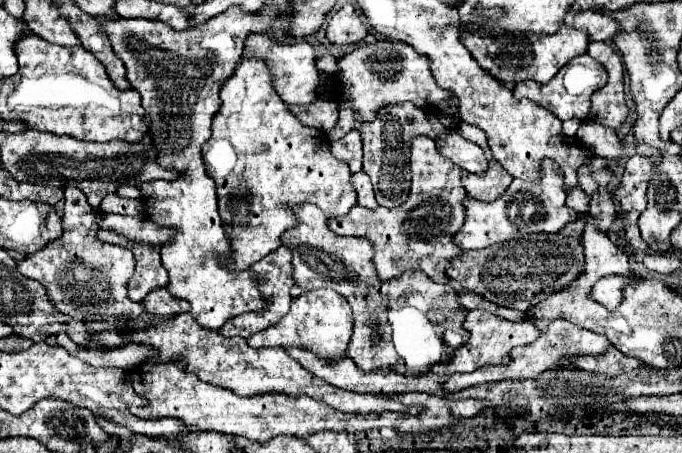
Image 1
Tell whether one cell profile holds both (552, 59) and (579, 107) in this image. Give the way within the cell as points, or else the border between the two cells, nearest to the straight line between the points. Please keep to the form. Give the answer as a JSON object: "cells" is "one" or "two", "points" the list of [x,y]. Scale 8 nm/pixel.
{"cells":"two","points":[[517,83],[524,82],[525,80],[534,80],[541,84],[547,84],[565,64],[568,64],[577,56],[588,53]]}

